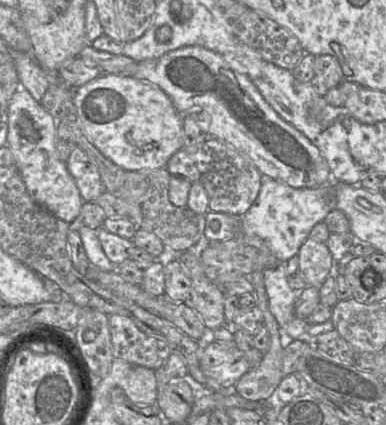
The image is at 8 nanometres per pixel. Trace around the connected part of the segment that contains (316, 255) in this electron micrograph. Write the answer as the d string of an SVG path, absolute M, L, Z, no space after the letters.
M308 237L300 247L299 273L308 286L320 287L335 270L335 262L326 243Z

